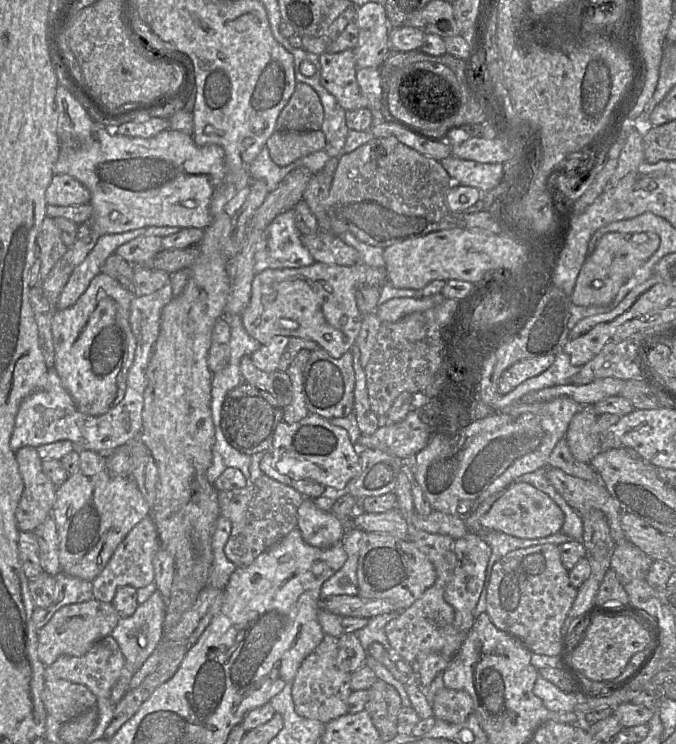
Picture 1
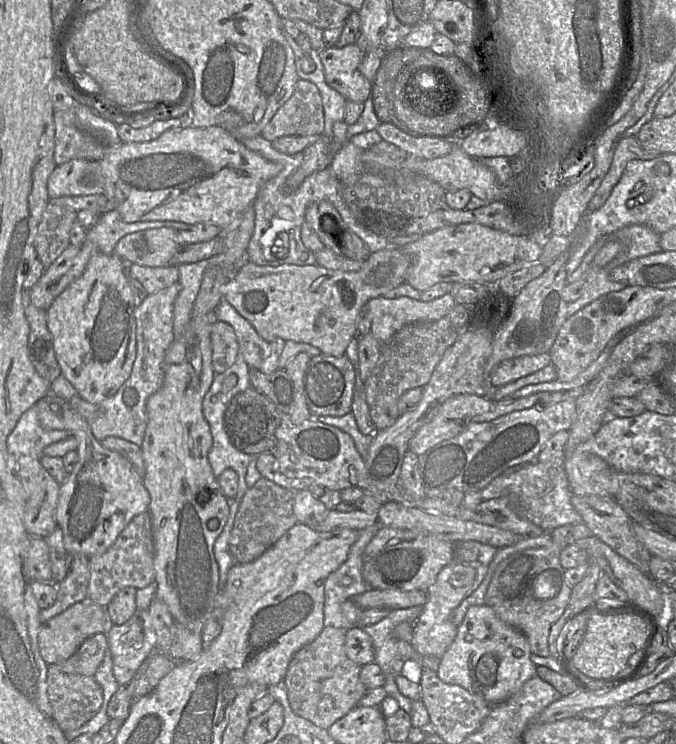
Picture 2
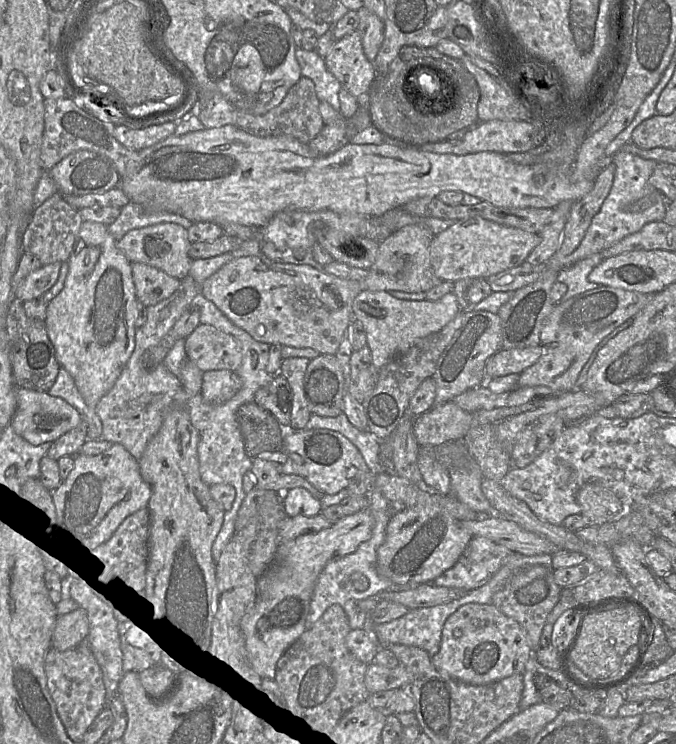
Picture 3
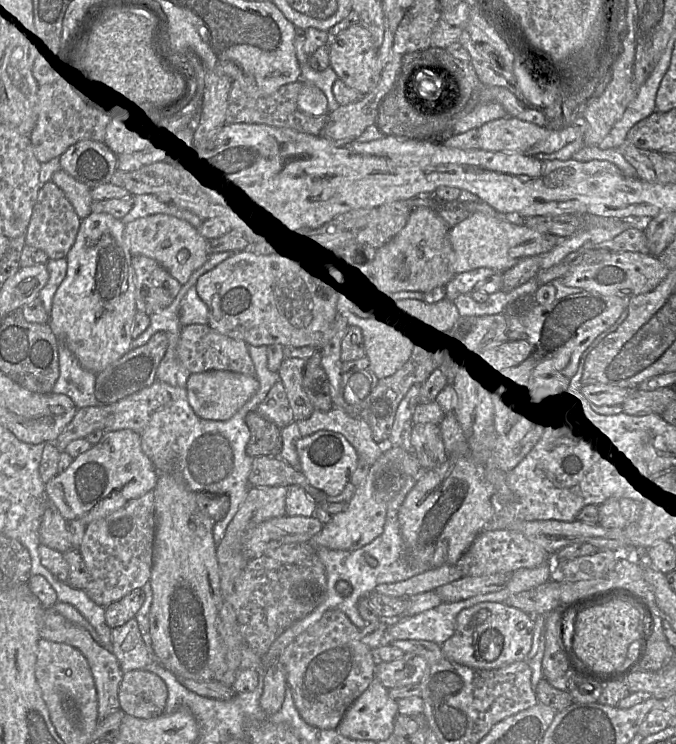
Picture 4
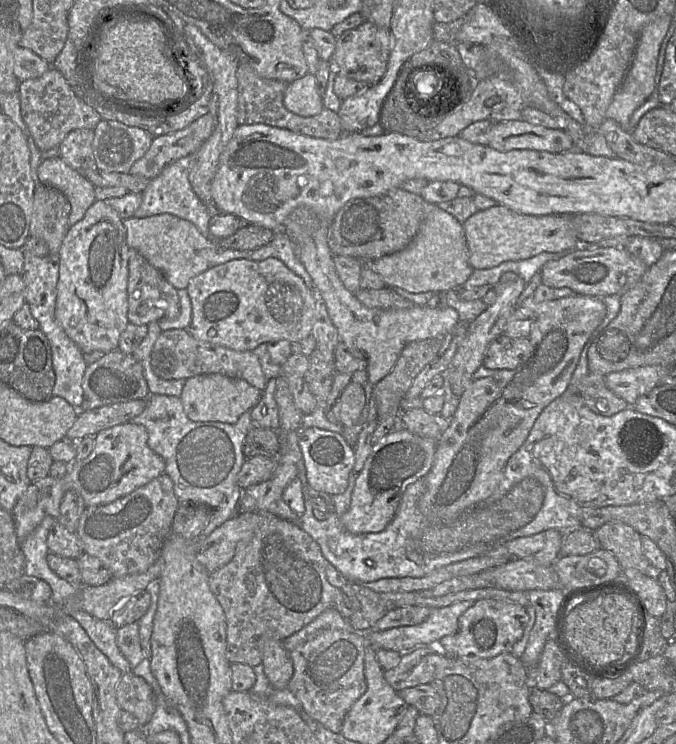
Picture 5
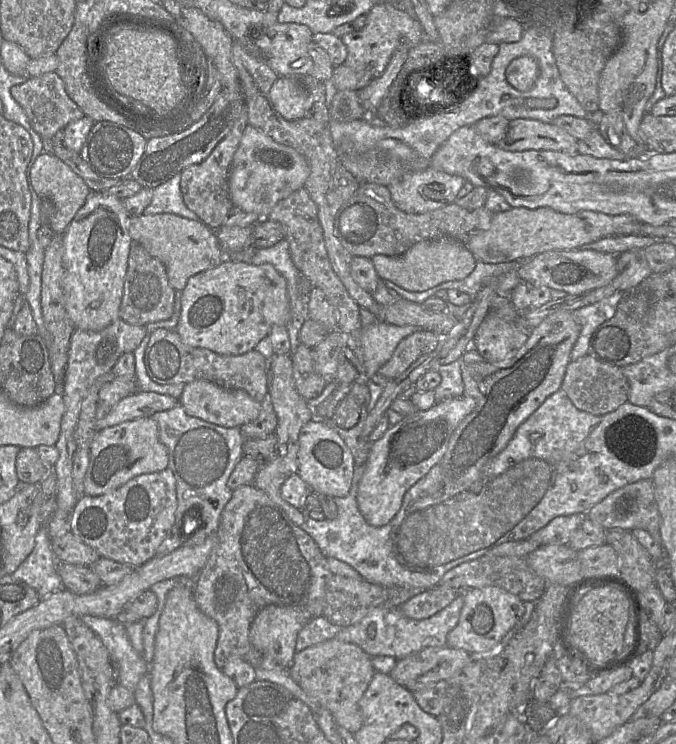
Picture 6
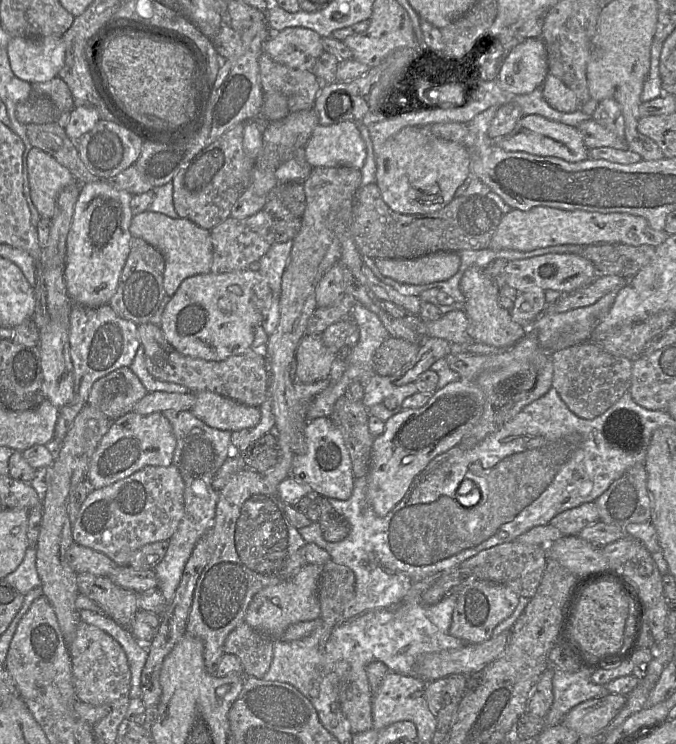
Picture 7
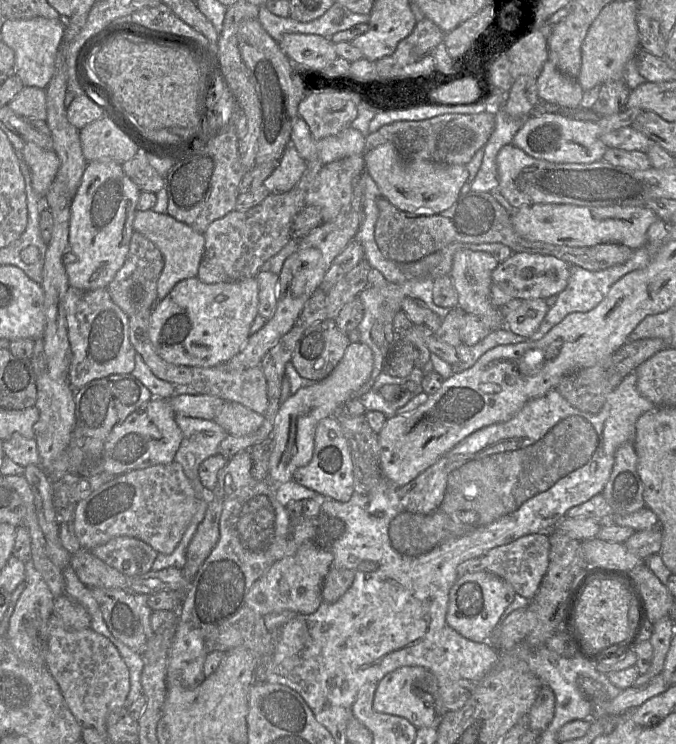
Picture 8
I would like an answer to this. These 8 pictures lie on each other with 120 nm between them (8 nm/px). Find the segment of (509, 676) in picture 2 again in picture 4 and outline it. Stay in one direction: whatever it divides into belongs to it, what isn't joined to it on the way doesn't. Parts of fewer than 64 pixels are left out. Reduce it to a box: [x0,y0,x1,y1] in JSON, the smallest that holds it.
[441,602,534,670]

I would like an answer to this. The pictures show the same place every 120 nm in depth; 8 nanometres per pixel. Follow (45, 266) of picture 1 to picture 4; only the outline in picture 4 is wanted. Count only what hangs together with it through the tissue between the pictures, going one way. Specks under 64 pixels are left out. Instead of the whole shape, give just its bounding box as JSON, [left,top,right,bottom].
[25,181,81,260]

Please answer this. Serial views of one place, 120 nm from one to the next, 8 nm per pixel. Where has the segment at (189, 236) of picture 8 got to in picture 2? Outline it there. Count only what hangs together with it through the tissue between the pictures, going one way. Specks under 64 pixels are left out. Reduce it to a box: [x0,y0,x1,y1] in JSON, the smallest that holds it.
[114,227,178,267]

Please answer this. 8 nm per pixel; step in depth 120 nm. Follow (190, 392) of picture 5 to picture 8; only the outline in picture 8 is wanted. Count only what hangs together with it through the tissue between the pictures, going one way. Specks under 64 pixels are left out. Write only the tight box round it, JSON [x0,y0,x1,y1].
[214,401,264,437]

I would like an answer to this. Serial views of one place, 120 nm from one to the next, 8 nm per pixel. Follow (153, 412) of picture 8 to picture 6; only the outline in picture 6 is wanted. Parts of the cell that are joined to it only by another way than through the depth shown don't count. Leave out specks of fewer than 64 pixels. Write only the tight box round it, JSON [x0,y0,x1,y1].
[84,417,169,496]

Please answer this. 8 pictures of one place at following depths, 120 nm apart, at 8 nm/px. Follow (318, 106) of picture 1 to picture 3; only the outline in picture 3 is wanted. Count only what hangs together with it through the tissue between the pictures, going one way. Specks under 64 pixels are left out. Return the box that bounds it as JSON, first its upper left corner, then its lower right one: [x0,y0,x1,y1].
[236,76,324,144]

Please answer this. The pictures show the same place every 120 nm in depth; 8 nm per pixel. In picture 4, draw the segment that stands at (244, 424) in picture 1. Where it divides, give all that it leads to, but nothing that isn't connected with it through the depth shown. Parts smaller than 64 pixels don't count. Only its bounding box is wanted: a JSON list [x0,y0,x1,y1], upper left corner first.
[245,410,282,457]

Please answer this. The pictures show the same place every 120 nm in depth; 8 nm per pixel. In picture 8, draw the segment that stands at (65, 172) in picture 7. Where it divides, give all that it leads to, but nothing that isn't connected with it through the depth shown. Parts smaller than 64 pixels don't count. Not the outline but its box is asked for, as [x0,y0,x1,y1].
[22,142,60,197]

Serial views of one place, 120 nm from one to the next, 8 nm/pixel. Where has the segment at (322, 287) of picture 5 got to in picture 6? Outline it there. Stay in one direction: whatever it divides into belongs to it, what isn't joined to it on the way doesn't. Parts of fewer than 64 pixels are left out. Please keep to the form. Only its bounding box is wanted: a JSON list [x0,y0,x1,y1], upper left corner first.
[360,321,419,377]

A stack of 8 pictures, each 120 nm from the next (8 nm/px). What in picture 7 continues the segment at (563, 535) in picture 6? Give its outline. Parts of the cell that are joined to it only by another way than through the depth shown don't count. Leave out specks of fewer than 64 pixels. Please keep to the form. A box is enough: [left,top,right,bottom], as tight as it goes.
[550,502,600,536]

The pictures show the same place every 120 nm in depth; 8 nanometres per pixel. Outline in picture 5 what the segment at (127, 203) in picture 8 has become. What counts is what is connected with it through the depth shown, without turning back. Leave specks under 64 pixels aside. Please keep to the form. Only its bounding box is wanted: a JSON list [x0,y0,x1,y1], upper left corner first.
[55,200,129,355]

